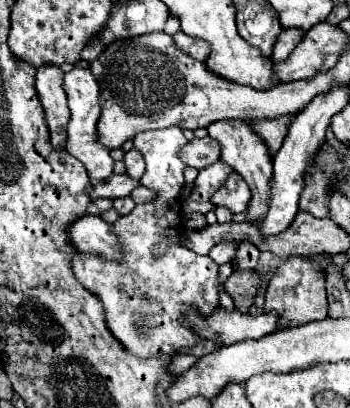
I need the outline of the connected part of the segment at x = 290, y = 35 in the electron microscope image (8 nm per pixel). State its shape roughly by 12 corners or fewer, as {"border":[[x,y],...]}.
{"border":[[284,29],[278,35],[270,59],[284,61],[302,41],[300,29]]}

